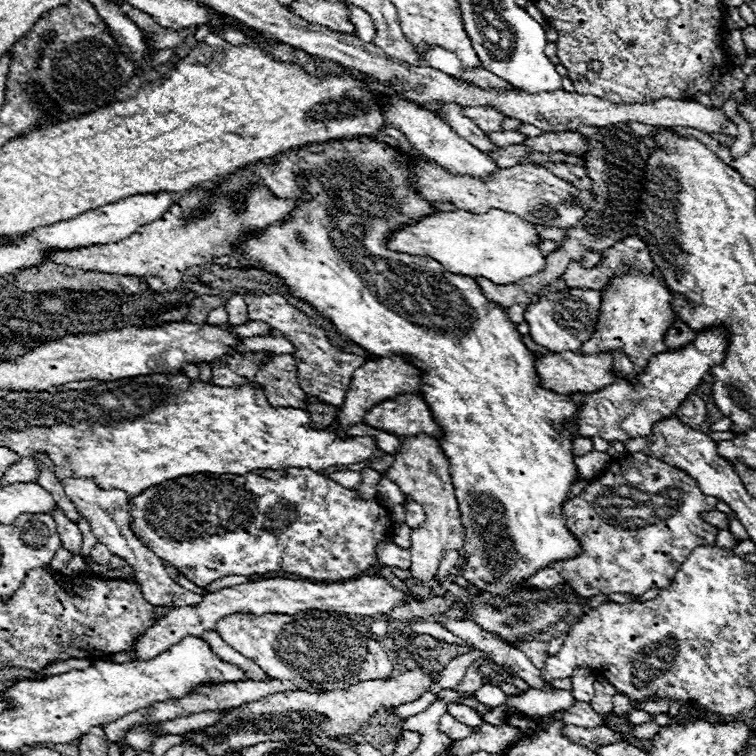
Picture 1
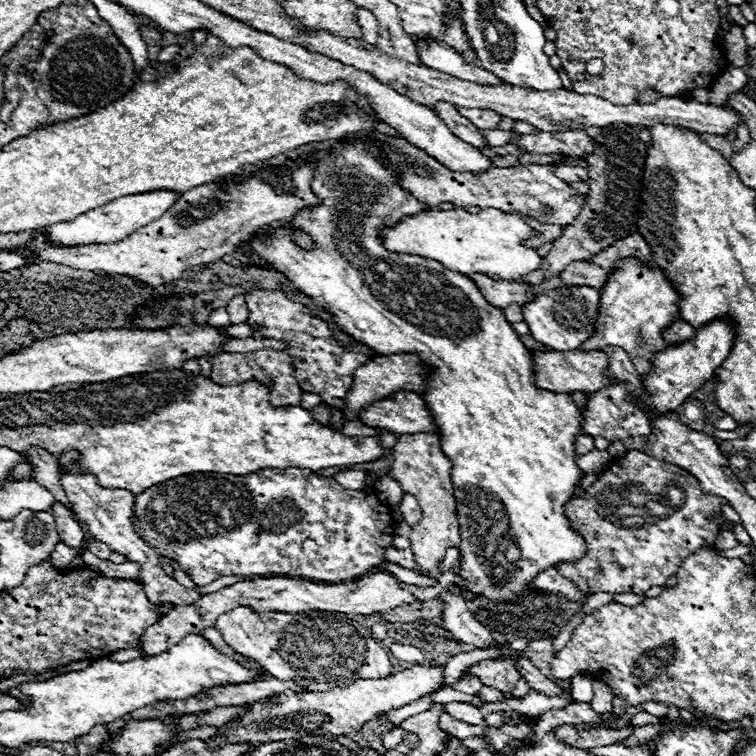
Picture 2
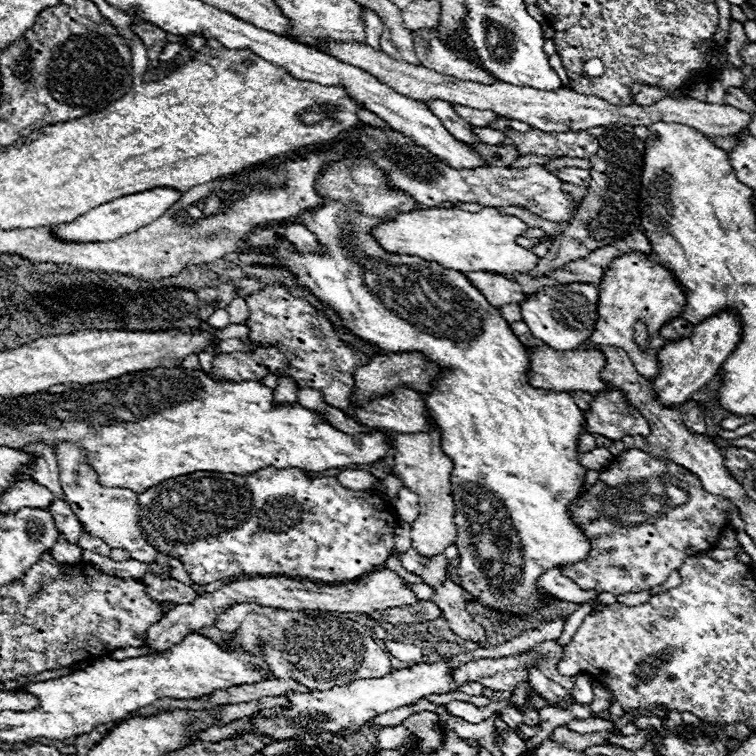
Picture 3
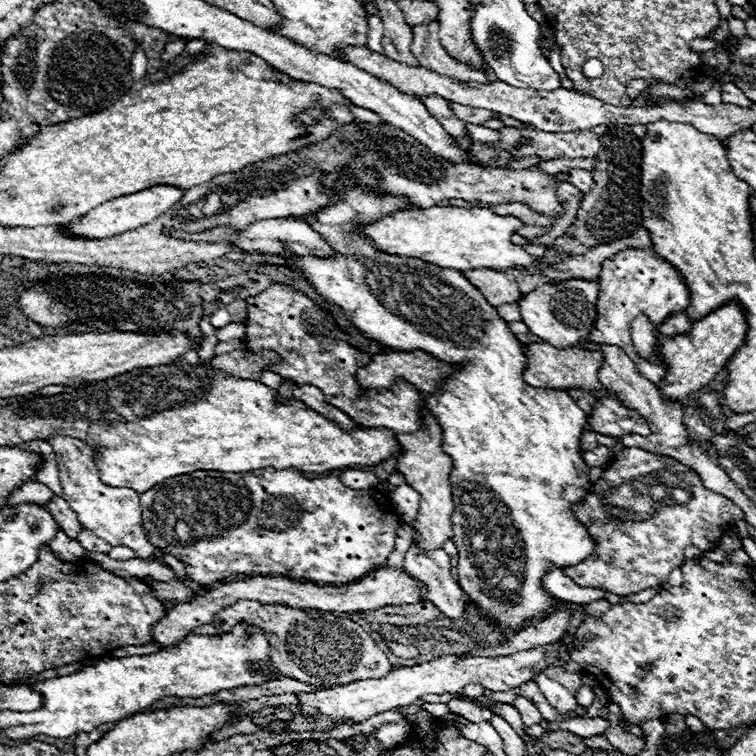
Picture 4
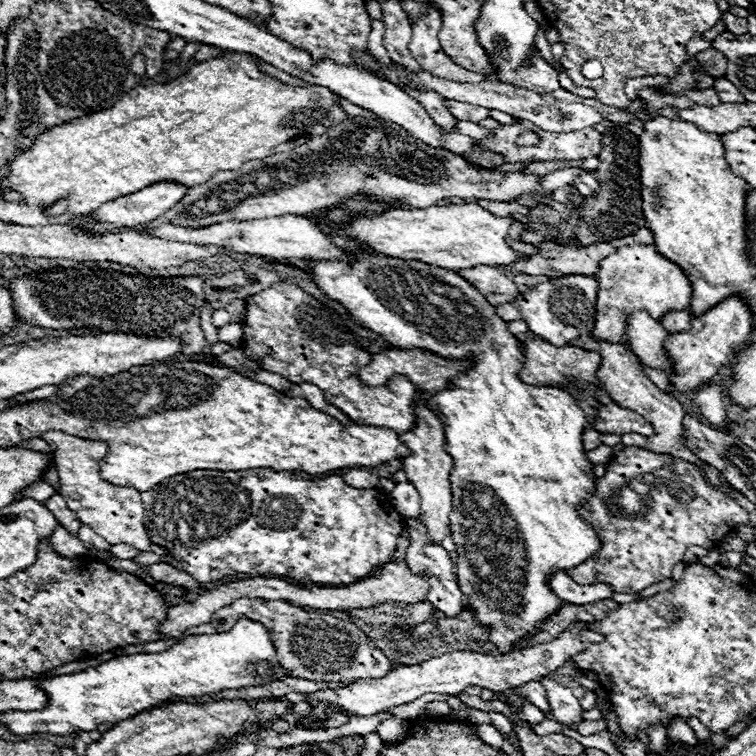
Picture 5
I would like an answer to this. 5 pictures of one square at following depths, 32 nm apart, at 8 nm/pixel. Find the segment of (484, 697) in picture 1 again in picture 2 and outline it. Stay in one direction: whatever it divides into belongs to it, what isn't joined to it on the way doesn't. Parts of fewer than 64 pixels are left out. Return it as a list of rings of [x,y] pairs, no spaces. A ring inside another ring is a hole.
[[[483,686],[483,688],[479,691],[479,693],[477,693],[477,695],[485,703],[503,701],[505,699],[504,694],[501,691],[488,686]]]

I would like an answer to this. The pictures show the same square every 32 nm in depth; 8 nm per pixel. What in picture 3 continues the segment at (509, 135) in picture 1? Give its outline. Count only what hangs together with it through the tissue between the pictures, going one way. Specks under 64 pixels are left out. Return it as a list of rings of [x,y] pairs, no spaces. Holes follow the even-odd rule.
[[[474,128],[474,132],[484,144],[490,144],[490,146],[500,146],[506,138],[502,130],[494,130],[494,128]]]

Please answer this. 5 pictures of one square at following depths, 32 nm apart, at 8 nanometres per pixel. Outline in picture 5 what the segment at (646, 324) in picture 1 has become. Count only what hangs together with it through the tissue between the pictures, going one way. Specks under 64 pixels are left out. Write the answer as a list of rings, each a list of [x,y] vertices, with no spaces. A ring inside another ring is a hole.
[[[624,246],[616,254],[600,262],[598,282],[598,300],[596,300],[596,326],[592,338],[604,342],[618,342],[632,352],[628,342],[626,326],[632,312],[648,310],[654,320],[662,320],[666,310],[686,310],[692,298],[692,286],[686,274],[678,264],[666,260],[656,252],[654,246]],[[640,362],[640,366],[642,366],[642,370],[646,370],[646,374],[648,374],[648,378],[660,388],[660,390],[664,390],[666,386],[668,386],[668,376],[662,372],[662,370],[654,370],[654,368],[648,368],[646,364],[642,364]]]

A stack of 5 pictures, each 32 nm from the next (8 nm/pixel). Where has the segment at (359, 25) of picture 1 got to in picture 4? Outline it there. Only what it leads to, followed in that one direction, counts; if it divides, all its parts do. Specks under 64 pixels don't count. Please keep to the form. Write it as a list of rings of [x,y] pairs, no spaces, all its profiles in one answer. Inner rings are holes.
[[[368,14],[368,48],[370,50],[380,50],[380,54],[384,54],[384,48],[380,44],[382,40],[382,34],[384,34],[384,26],[382,26],[382,20],[374,14]]]

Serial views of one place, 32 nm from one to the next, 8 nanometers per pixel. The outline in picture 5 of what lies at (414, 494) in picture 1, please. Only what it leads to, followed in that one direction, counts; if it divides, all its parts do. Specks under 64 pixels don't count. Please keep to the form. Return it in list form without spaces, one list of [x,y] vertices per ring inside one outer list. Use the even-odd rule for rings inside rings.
[[[418,392],[416,396],[416,428],[412,432],[400,434],[400,442],[412,452],[406,458],[400,458],[400,470],[406,472],[408,482],[418,490],[422,498],[420,506],[420,518],[426,524],[428,540],[438,546],[444,536],[450,534],[450,522],[448,516],[452,512],[452,490],[450,490],[450,472],[452,472],[452,458],[444,452],[444,430],[438,420],[438,416],[426,406],[430,394]]]

